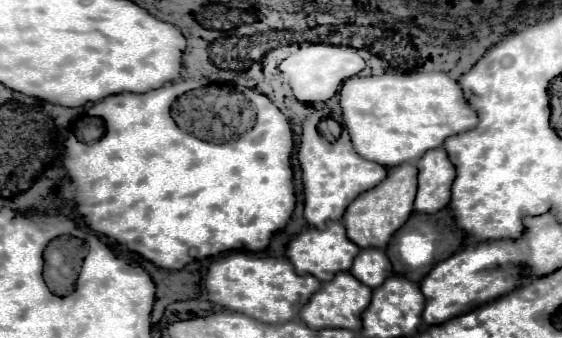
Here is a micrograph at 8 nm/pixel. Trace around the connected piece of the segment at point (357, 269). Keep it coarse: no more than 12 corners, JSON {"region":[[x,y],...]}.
{"region":[[362,249],[350,273],[378,287],[392,265],[382,249]]}

